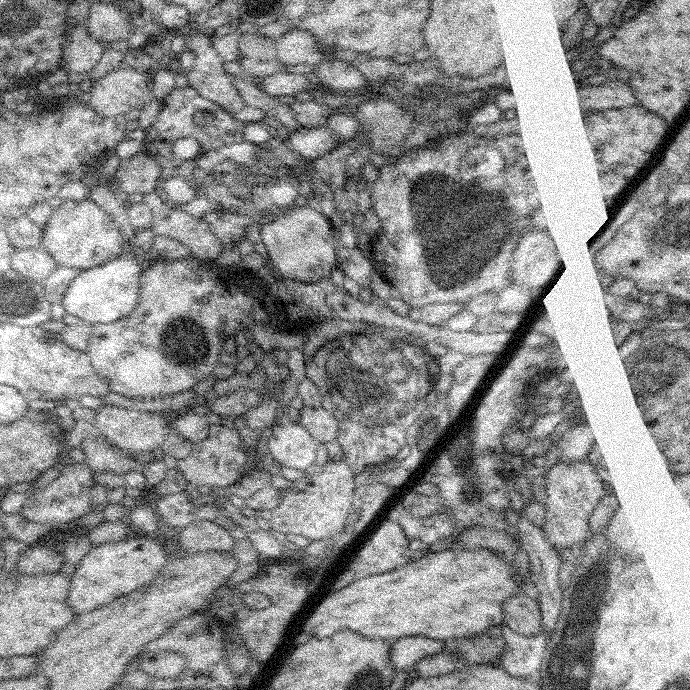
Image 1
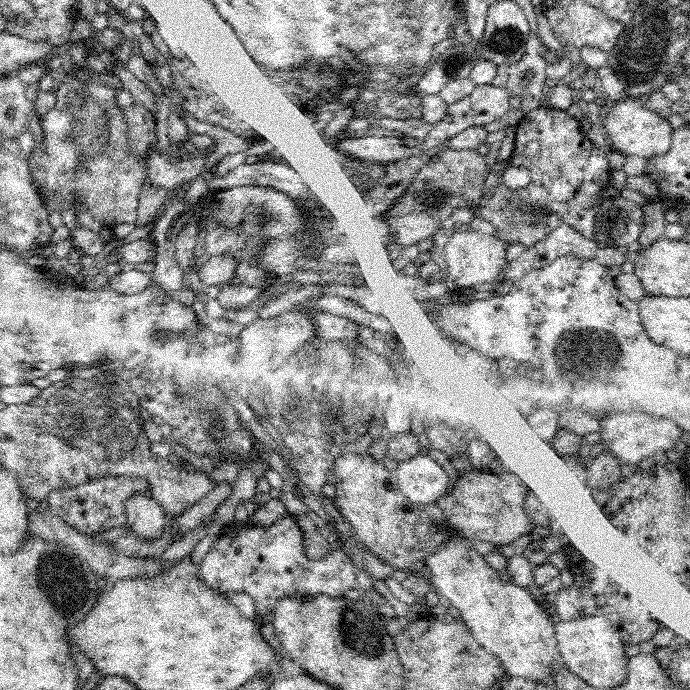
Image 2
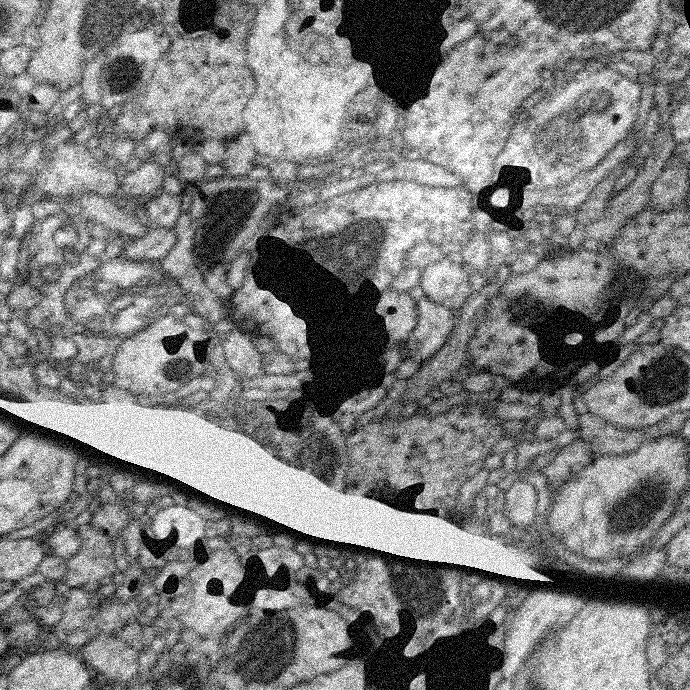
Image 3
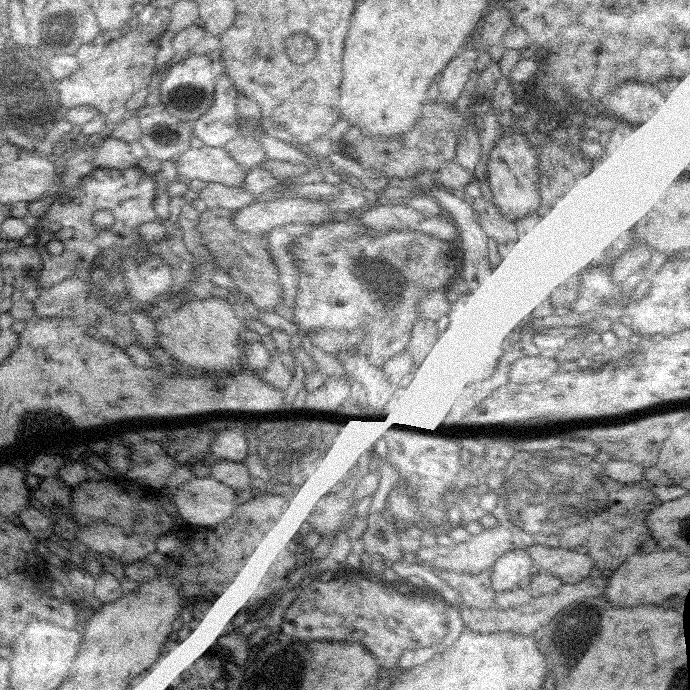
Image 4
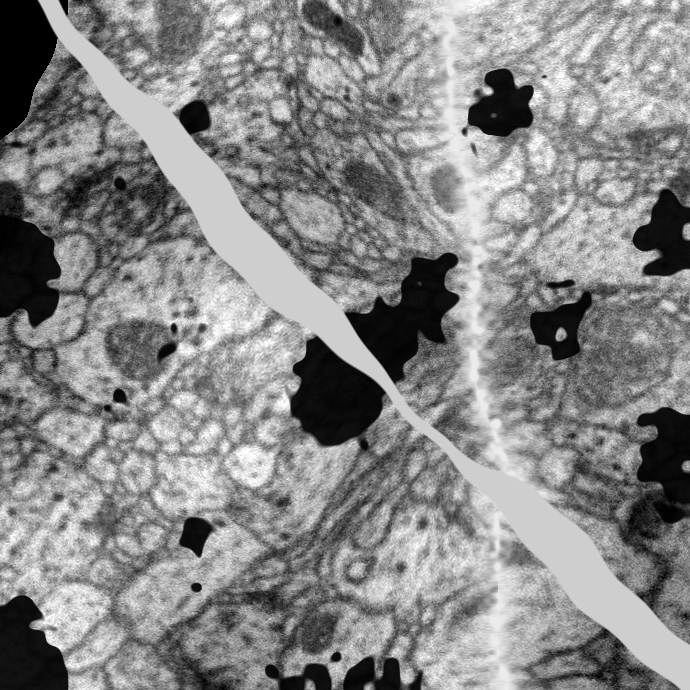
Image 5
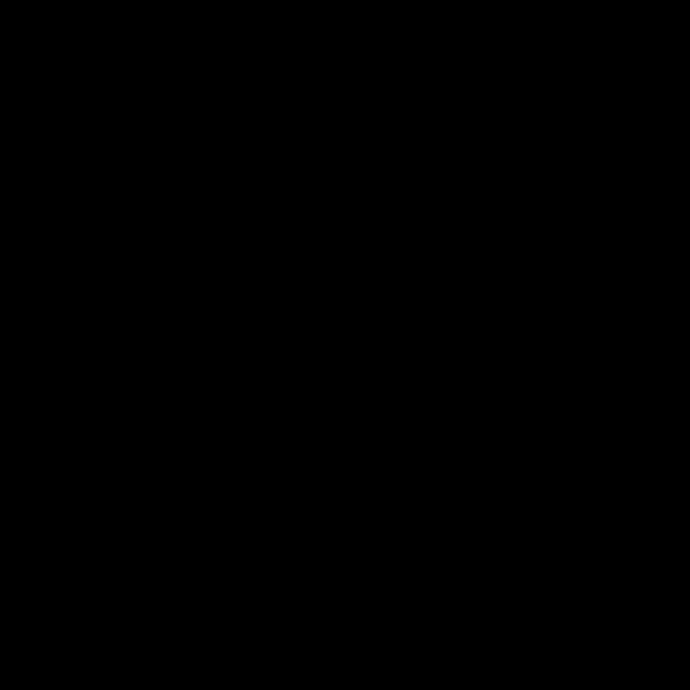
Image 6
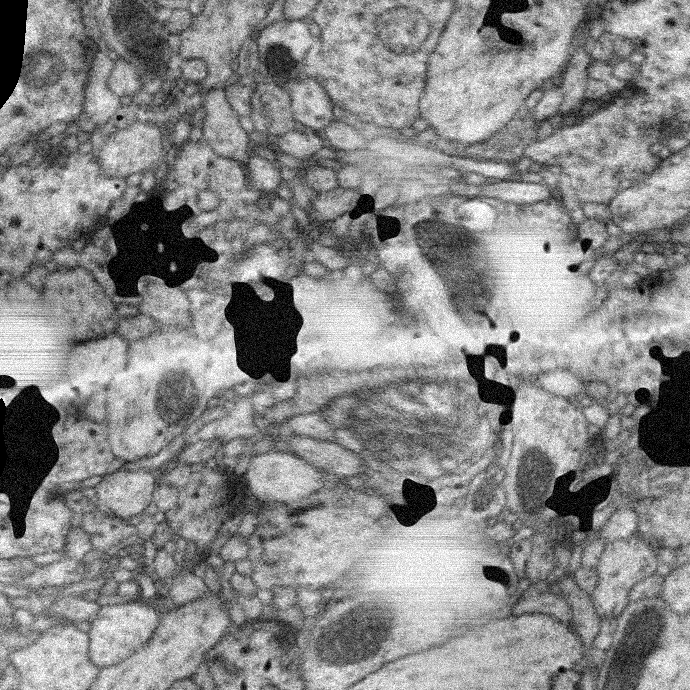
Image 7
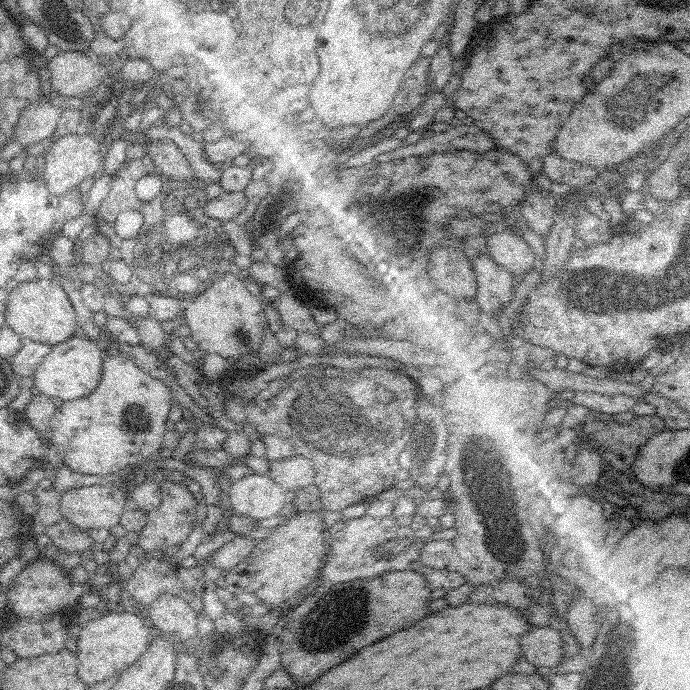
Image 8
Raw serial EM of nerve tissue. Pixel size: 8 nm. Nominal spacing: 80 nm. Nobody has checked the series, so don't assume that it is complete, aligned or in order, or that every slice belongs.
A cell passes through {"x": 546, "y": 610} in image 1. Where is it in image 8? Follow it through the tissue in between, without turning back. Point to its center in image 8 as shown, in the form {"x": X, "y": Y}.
{"x": 581, "y": 617}

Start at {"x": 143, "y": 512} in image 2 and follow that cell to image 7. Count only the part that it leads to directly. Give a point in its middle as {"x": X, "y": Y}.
{"x": 624, "y": 523}

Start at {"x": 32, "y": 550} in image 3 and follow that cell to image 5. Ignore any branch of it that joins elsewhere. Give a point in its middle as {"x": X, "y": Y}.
{"x": 76, "y": 434}

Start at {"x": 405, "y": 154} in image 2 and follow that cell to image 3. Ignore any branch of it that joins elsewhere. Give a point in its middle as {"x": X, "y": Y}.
{"x": 158, "y": 244}

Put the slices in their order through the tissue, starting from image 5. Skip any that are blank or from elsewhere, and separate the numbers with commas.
5, 2, 4, 7, 1, 8, 3

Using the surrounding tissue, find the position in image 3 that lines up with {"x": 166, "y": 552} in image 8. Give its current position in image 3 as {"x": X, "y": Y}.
{"x": 93, "y": 588}

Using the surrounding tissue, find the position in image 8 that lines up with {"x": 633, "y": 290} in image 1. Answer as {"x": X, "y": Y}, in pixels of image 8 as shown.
{"x": 544, "y": 358}

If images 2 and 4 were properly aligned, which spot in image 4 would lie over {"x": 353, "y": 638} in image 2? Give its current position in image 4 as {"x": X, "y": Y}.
{"x": 284, "y": 689}

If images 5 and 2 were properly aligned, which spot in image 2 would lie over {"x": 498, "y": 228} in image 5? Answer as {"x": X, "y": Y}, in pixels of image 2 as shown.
{"x": 235, "y": 283}

